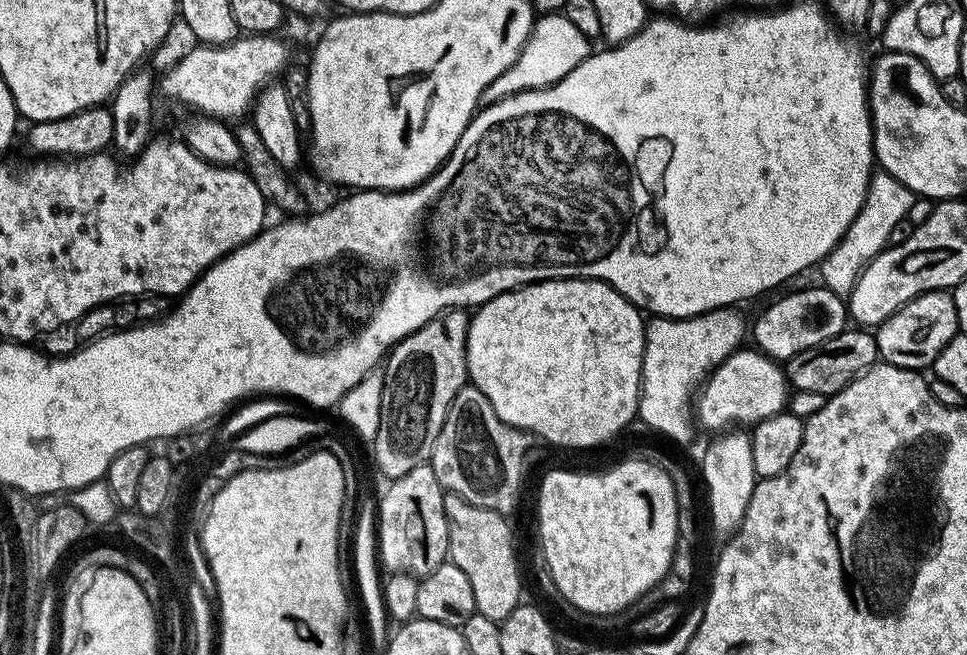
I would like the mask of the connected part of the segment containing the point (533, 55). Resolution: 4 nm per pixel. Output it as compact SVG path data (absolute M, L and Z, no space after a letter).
M562 14L541 15L533 23L530 38L522 46L522 50L514 64L510 66L510 70L498 74L498 78L494 78L494 82L490 82L490 86L486 86L486 90L482 90L480 104L493 104L502 98L526 90L548 88L562 78L566 78L566 74L570 74L570 70L574 70L574 66L581 64L589 54L590 41L586 38L586 34L580 33L570 23L570 18L566 18Z

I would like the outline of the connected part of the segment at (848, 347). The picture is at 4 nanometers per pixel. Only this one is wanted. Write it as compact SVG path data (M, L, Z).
M845 330L834 338L826 338L826 342L818 346L810 346L810 350L802 350L802 354L794 354L794 358L790 358L783 365L789 385L797 392L807 390L827 398L838 394L838 390L854 382L878 360L875 335L868 330L856 331L860 332Z

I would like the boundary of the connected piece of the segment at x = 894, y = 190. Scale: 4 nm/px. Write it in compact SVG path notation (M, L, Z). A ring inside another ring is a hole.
M883 170L872 173L872 181L866 194L866 202L862 204L862 210L858 210L858 218L850 222L850 230L842 234L838 246L830 250L830 254L821 260L818 265L818 273L822 279L823 287L829 288L834 294L849 297L858 282L860 275L866 270L866 266L872 259L889 247L888 239L898 222L907 220L908 211L912 205L914 194L898 178Z

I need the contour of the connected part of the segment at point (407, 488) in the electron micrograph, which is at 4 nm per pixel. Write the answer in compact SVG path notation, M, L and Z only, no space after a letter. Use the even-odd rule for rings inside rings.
M431 463L414 466L406 474L395 477L392 484L378 501L378 560L389 569L389 573L408 573L409 576L423 578L449 559L448 519L444 513L445 491L434 474Z

